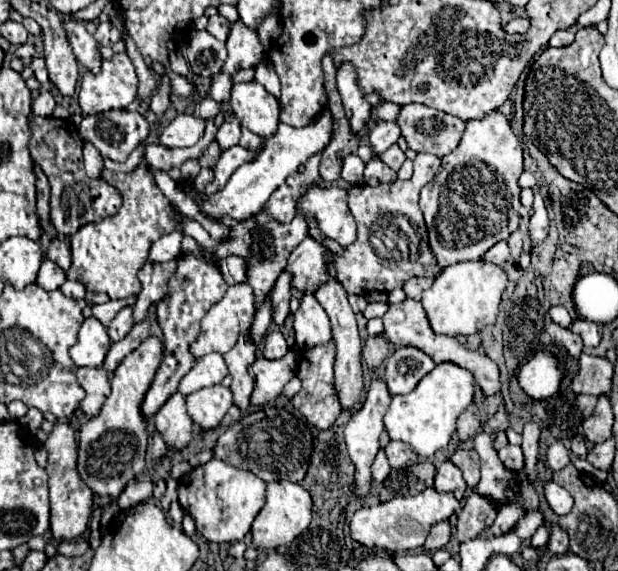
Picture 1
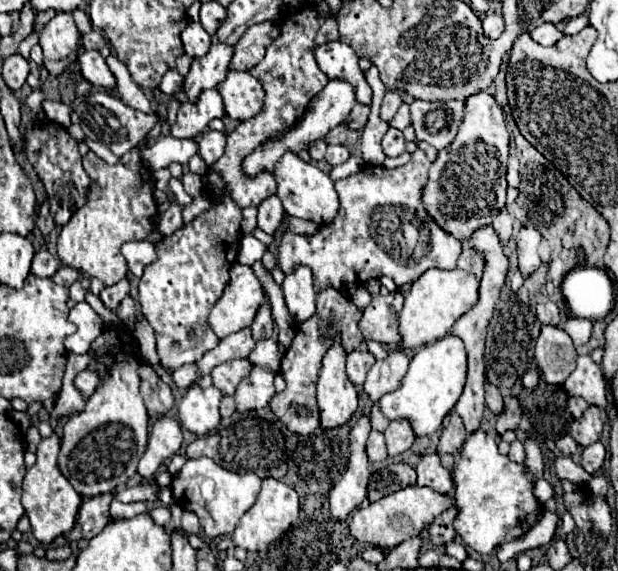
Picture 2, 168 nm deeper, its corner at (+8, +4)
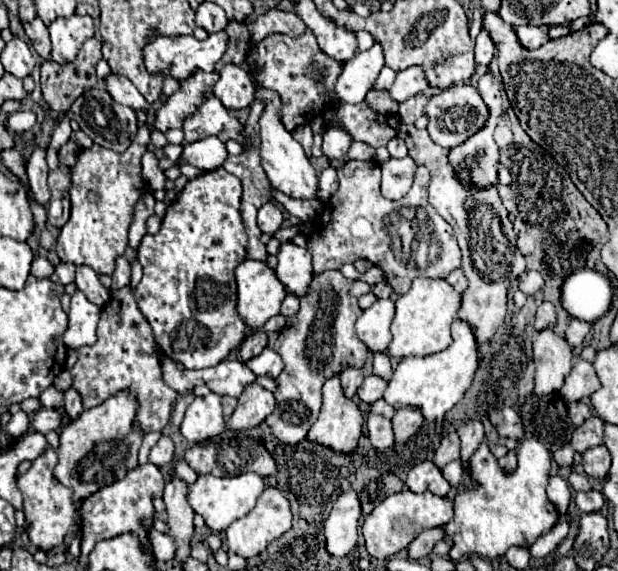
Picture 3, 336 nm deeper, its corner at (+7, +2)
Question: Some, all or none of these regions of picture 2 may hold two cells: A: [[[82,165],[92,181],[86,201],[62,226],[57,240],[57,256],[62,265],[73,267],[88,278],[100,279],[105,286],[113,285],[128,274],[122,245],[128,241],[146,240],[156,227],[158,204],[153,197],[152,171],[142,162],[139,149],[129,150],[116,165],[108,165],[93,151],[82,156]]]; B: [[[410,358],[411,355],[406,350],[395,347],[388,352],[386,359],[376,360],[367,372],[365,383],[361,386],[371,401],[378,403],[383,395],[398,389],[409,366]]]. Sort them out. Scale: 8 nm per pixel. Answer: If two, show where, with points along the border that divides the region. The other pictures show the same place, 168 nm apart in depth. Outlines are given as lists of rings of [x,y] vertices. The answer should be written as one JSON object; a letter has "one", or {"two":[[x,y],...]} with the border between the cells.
{"A":"one","B":"one"}

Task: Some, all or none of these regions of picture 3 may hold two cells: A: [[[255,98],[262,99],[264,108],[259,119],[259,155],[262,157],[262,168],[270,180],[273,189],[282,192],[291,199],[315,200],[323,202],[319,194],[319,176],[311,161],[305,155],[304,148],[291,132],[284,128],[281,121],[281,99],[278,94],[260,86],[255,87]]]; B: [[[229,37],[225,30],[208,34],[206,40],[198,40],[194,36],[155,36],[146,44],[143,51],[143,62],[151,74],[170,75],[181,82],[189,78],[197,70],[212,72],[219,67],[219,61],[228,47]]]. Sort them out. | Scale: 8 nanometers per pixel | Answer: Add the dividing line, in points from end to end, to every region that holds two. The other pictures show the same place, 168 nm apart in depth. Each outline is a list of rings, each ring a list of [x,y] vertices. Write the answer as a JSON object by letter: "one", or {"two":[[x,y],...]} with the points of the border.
{"A":"one","B":"one"}

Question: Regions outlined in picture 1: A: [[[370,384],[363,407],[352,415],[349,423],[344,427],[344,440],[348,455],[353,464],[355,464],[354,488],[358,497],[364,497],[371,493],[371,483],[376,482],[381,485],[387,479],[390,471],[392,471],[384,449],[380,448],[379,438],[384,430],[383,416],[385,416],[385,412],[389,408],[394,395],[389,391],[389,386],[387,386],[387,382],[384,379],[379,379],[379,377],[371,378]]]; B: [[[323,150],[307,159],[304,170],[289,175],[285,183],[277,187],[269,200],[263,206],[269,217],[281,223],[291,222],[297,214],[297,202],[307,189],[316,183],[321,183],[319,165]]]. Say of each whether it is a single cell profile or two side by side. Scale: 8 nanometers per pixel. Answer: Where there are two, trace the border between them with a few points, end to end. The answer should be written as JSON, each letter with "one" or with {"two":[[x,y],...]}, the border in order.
{"A":{"two":[[380,448],[370,466],[371,476],[374,481]]},"B":"one"}

